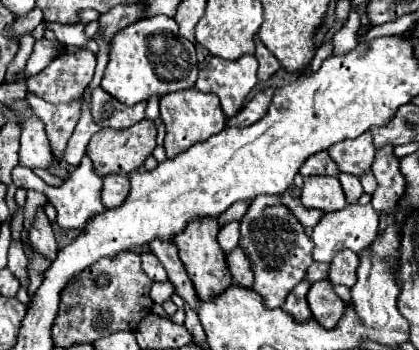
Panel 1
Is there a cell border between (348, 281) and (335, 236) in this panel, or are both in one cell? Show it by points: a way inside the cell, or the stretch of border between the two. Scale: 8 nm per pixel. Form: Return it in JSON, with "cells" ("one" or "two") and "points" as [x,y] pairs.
{"cells":"two","points":[[330,264],[331,261],[337,256],[337,253],[340,253],[342,250],[345,249],[350,249],[351,251],[354,251],[358,256],[360,256]]}

